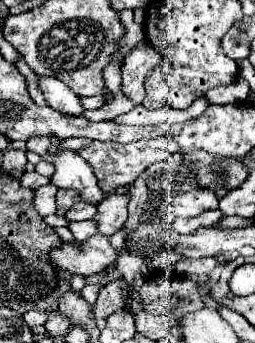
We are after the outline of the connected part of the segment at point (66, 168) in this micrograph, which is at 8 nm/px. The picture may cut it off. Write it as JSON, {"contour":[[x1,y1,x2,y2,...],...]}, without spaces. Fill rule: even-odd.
{"contour":[[51,137,51,139,53,139,53,145,43,155,43,159,51,161,55,165,55,175,51,177,51,183,57,187,75,189,81,193,81,197,87,203,99,205,105,197,103,197,103,191,97,187,97,179,93,175,91,165,83,157,79,157,75,151,55,153,61,139,59,137]]}

